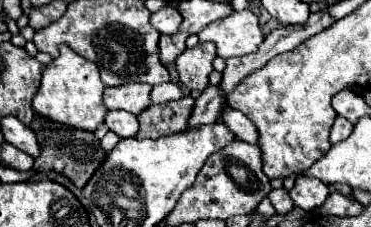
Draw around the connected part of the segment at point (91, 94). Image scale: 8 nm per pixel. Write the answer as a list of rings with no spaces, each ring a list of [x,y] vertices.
[[[63,45],[59,57],[43,69],[41,87],[33,97],[33,111],[35,115],[53,123],[61,123],[83,131],[95,131],[107,115],[107,107],[101,101],[103,89],[105,85],[99,77],[99,69],[87,63],[83,57],[79,57],[73,49],[67,49]]]

